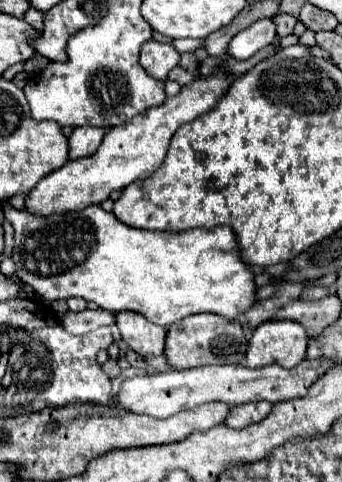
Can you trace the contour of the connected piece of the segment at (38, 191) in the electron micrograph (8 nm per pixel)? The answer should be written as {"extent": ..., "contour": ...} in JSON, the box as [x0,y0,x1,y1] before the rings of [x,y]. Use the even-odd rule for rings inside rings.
{"extent":[24,72,230,216],"contour":[[[216,72],[214,76],[198,78],[192,84],[184,86],[178,96],[166,98],[162,106],[138,114],[136,118],[132,118],[132,122],[126,122],[124,126],[108,130],[100,148],[92,156],[80,160],[68,160],[62,168],[54,170],[54,174],[42,178],[28,192],[24,210],[28,214],[38,214],[38,216],[84,210],[86,206],[104,202],[112,190],[122,190],[138,178],[152,176],[158,170],[158,166],[164,162],[174,132],[182,124],[212,110],[212,106],[216,106],[218,98],[222,98],[228,86],[230,82],[226,72]]]}

